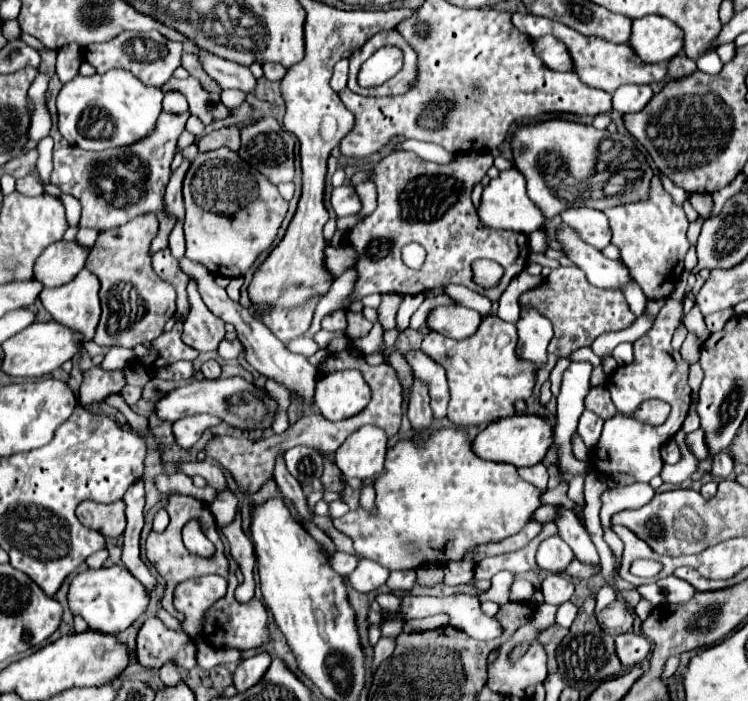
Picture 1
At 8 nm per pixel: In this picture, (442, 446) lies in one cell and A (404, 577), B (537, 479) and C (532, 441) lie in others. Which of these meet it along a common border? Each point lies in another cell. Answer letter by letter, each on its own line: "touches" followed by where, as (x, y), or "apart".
A: touches (403, 569)
B: touches (526, 481)
C: touches (489, 460)

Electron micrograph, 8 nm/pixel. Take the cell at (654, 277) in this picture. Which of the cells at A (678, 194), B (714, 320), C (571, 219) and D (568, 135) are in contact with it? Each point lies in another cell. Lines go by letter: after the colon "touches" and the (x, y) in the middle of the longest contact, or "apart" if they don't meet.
A: touches (668, 193)
B: apart
C: touches (607, 219)
D: touches (634, 202)

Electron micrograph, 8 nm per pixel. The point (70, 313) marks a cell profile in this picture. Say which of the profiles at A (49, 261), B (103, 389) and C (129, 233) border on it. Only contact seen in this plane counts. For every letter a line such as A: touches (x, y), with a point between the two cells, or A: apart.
A: touches (66, 282)
B: apart
C: touches (98, 297)

